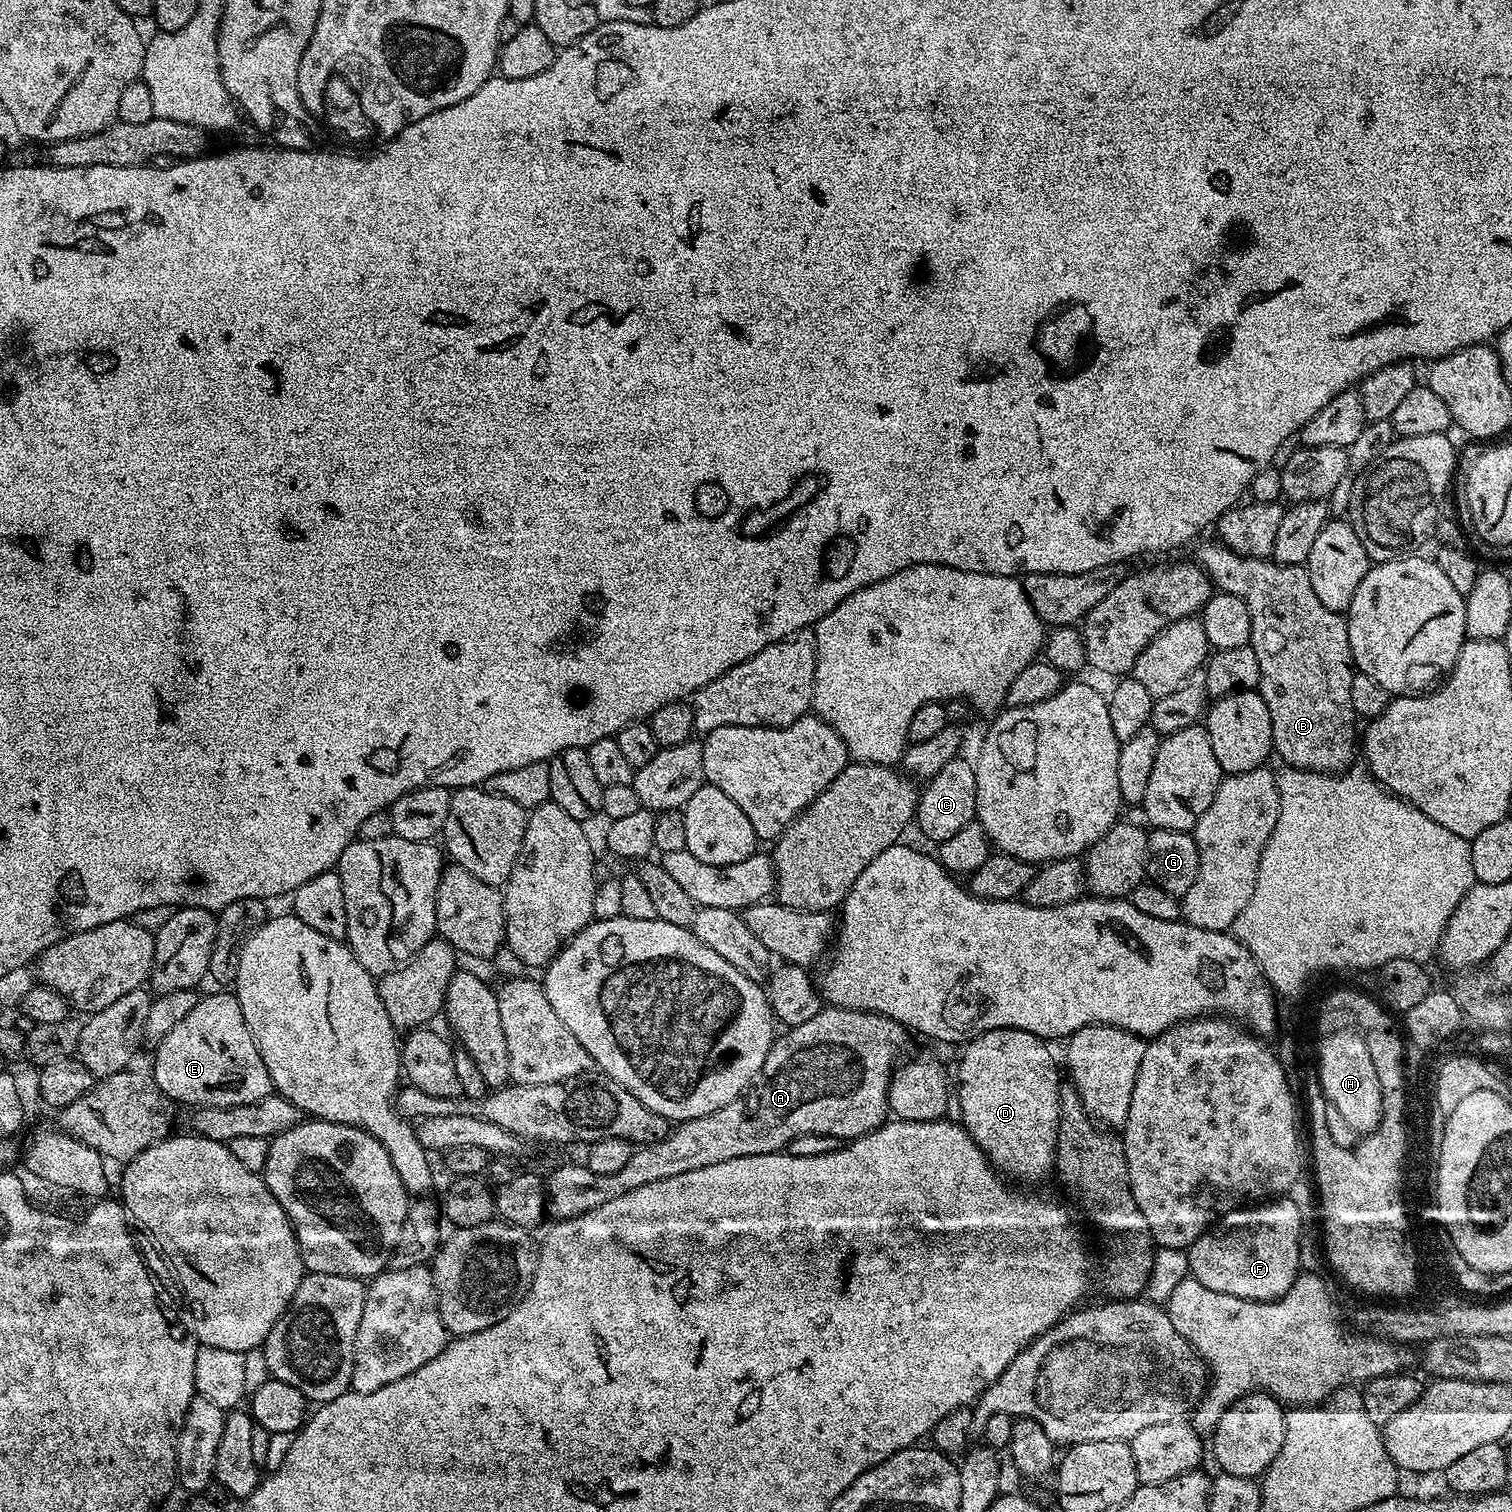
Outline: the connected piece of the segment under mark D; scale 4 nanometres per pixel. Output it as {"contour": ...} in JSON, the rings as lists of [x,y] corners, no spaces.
{"contour":[[[995,1028],[989,1032],[984,1032],[980,1036],[976,1036],[973,1040],[969,1040],[963,1045],[964,1052],[958,1056],[958,1078],[954,1083],[954,1089],[958,1094],[958,1099],[962,1102],[962,1123],[964,1129],[968,1131],[974,1138],[974,1142],[984,1151],[988,1157],[989,1164],[996,1169],[997,1172],[1005,1177],[1011,1178],[1013,1181],[1025,1180],[1025,1185],[1036,1186],[1039,1180],[1044,1180],[1054,1172],[1056,1162],[1056,1143],[1058,1142],[1058,1118],[1060,1117],[1060,1086],[1062,1083],[1062,1072],[1056,1069],[1056,1060],[1052,1057],[1052,1052],[1047,1043],[1041,1040],[1039,1036],[1030,1034],[1026,1030],[1018,1030],[1017,1028]]]}

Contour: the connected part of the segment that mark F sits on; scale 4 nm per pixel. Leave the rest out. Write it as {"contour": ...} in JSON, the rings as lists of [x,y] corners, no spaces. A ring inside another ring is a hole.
{"contour":[[[1276,1198],[1226,1213],[1187,1249],[1191,1279],[1202,1282],[1202,1286],[1210,1290],[1218,1290],[1218,1294],[1234,1294],[1234,1298],[1277,1300],[1285,1296],[1302,1272],[1300,1223],[1301,1214],[1287,1198]]]}

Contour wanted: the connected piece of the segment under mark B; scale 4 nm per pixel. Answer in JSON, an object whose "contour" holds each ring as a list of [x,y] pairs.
{"contour":[[[1213,542],[1213,544],[1204,544],[1196,552],[1195,559],[1201,568],[1208,573],[1213,585],[1219,591],[1226,594],[1234,594],[1246,602],[1246,610],[1250,610],[1250,622],[1252,623],[1252,643],[1251,648],[1254,654],[1258,654],[1258,670],[1260,671],[1260,682],[1258,691],[1260,696],[1266,702],[1270,710],[1270,726],[1272,727],[1272,747],[1275,755],[1281,756],[1283,762],[1289,768],[1298,768],[1302,772],[1330,772],[1333,774],[1343,773],[1345,770],[1353,767],[1352,759],[1358,756],[1358,728],[1356,732],[1355,724],[1358,724],[1358,717],[1354,706],[1350,706],[1350,682],[1354,675],[1354,665],[1352,662],[1352,651],[1350,650],[1350,638],[1348,637],[1348,621],[1341,613],[1334,610],[1326,610],[1322,606],[1318,594],[1314,594],[1314,586],[1310,586],[1310,574],[1307,567],[1299,564],[1278,564],[1271,558],[1259,560],[1250,558],[1242,554],[1234,554],[1224,544]]]}

